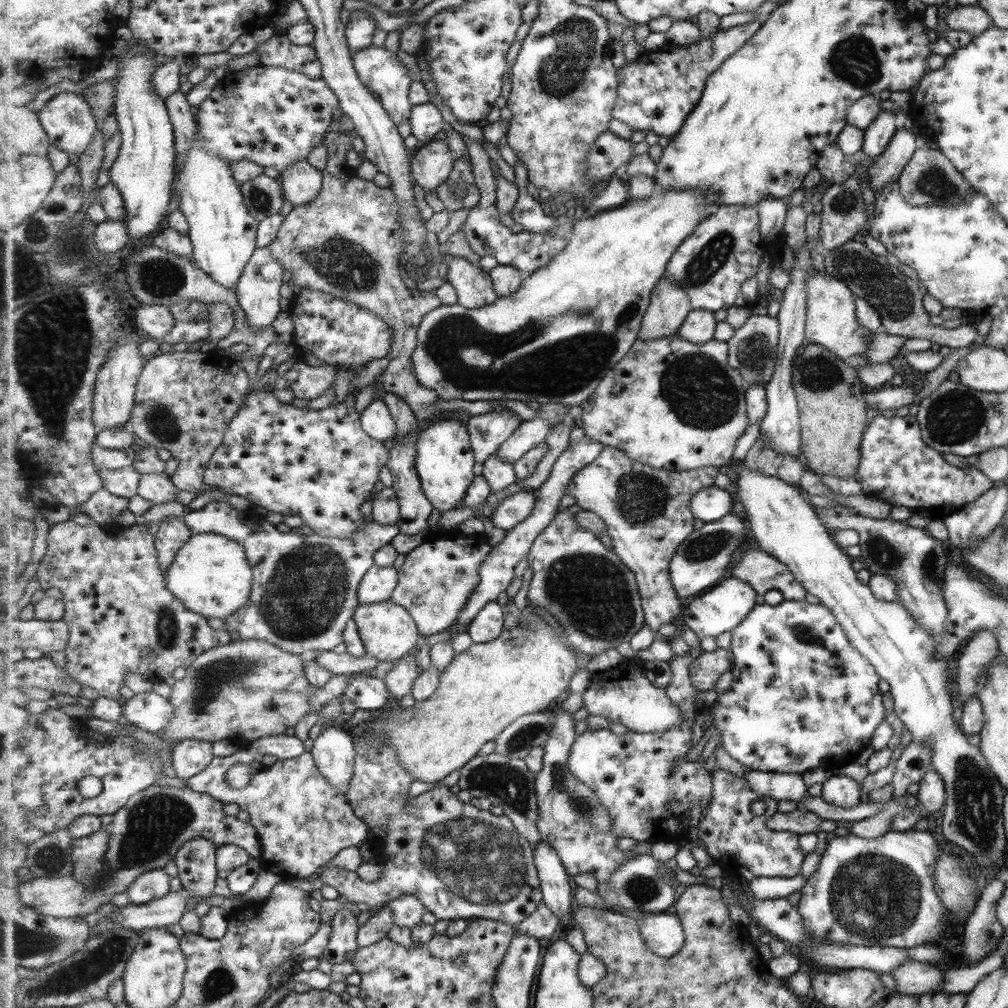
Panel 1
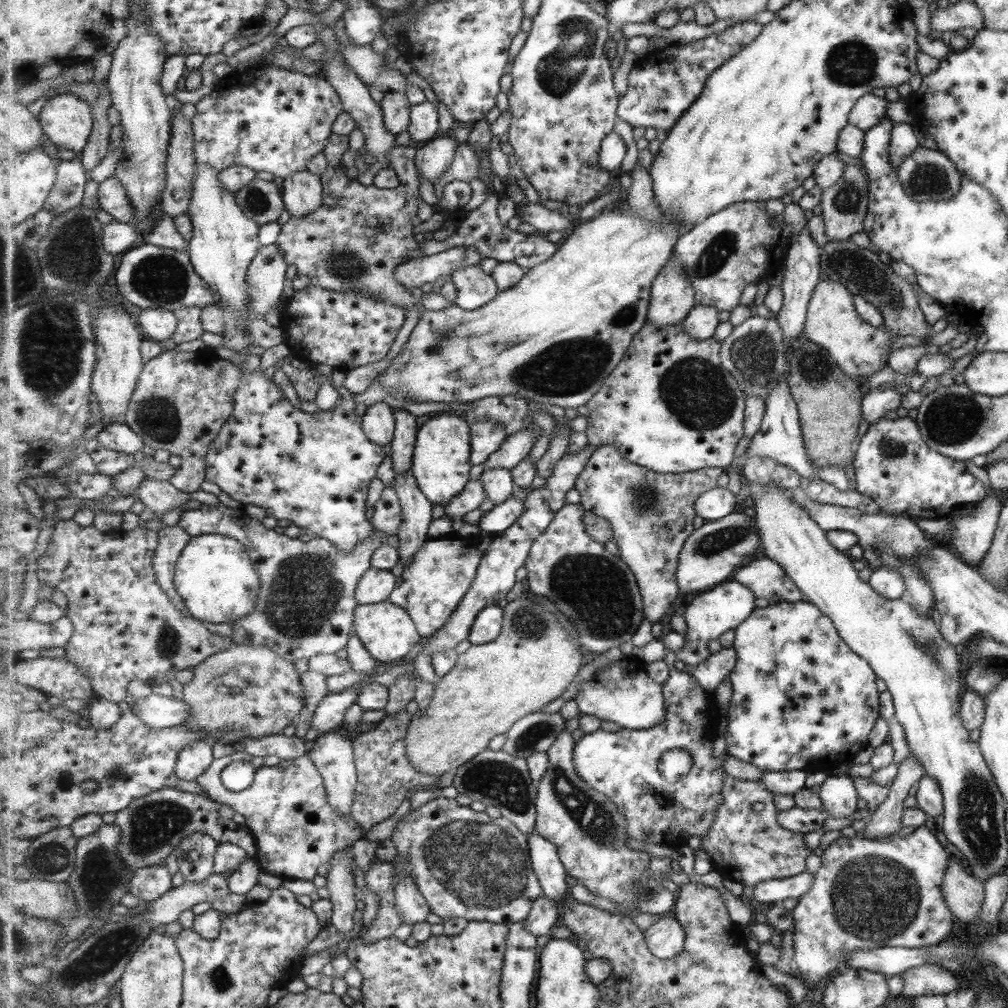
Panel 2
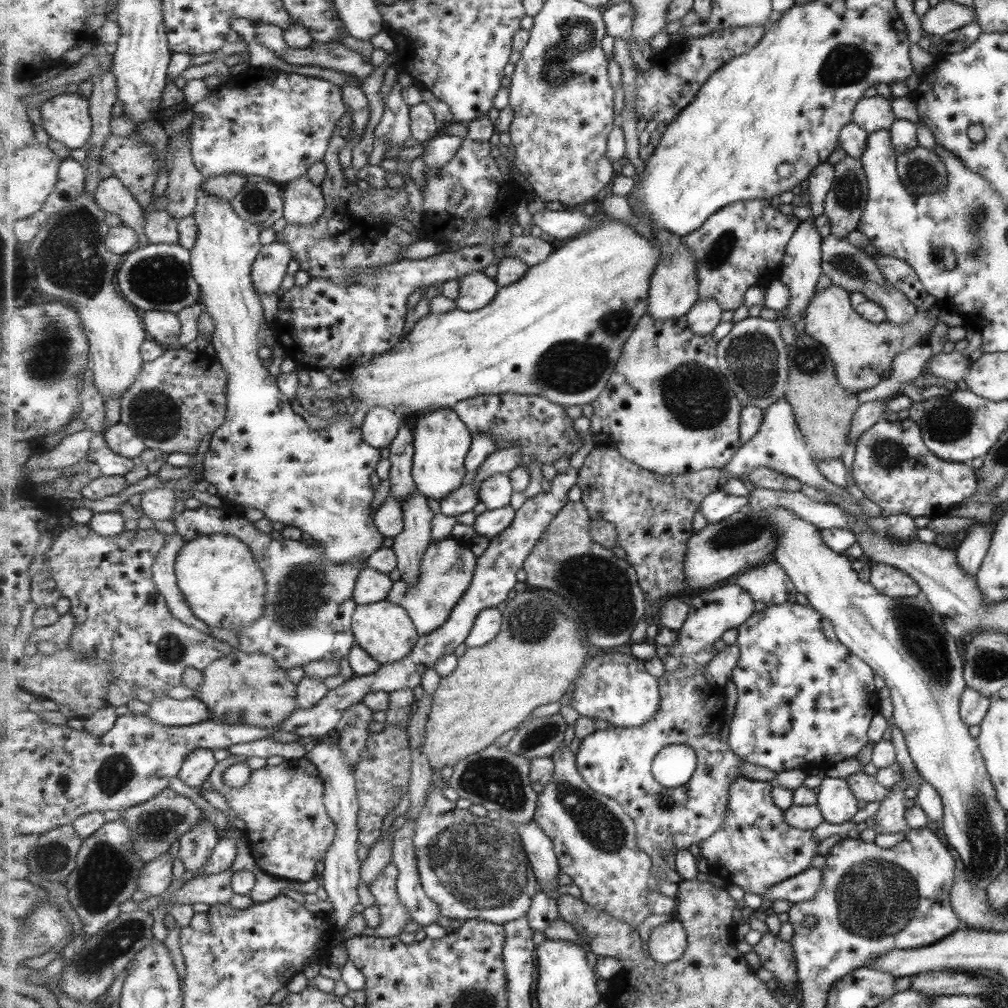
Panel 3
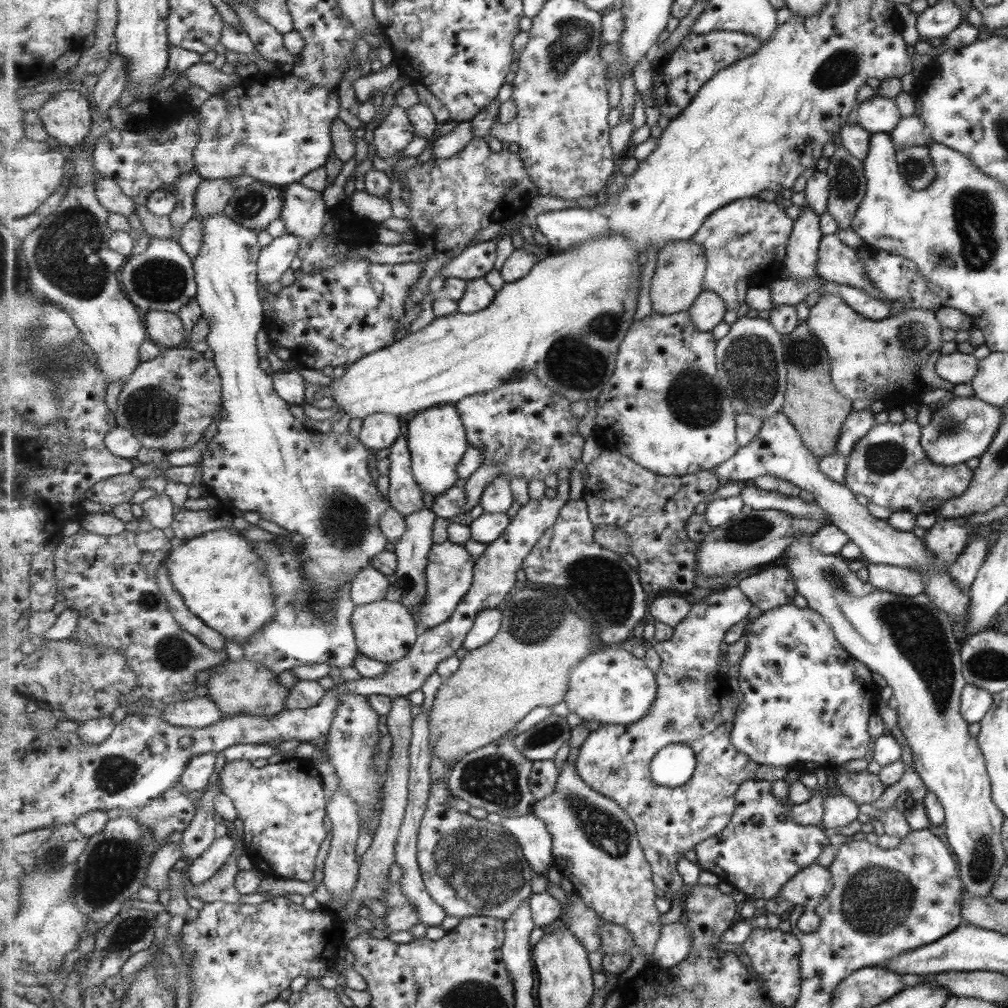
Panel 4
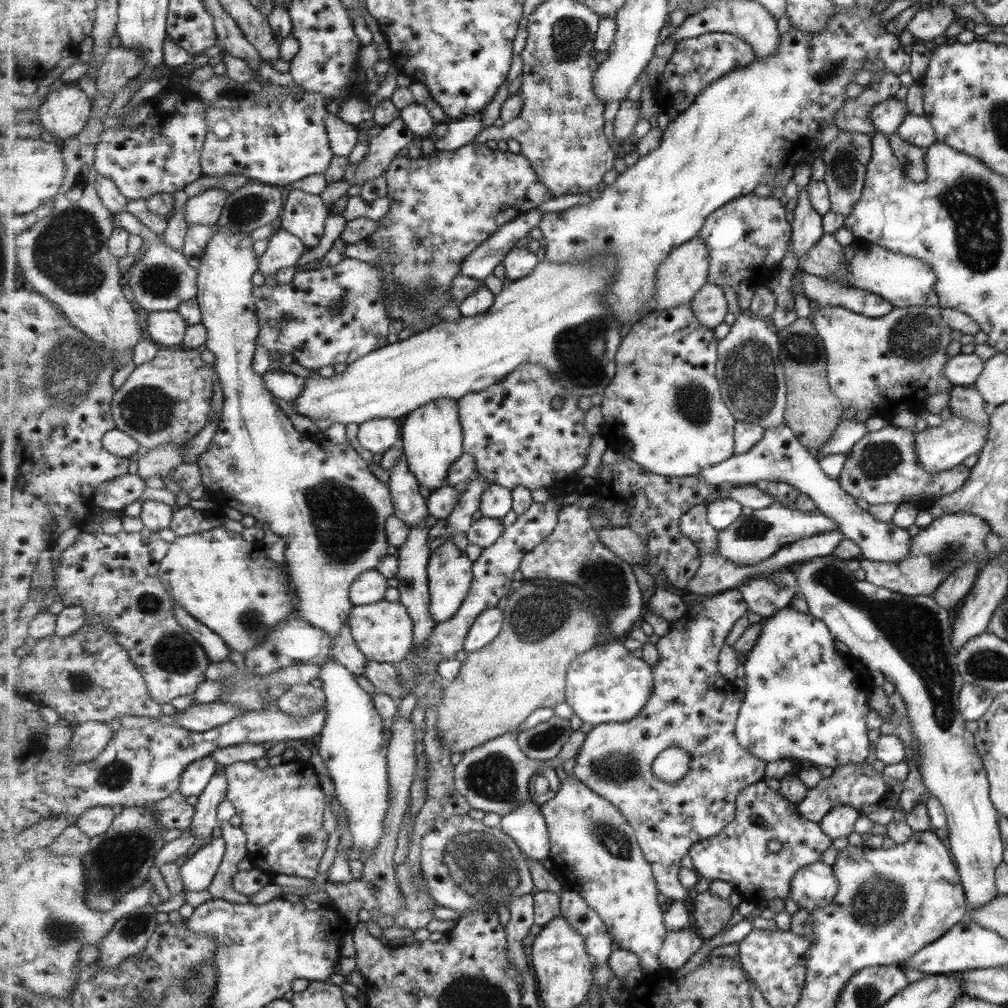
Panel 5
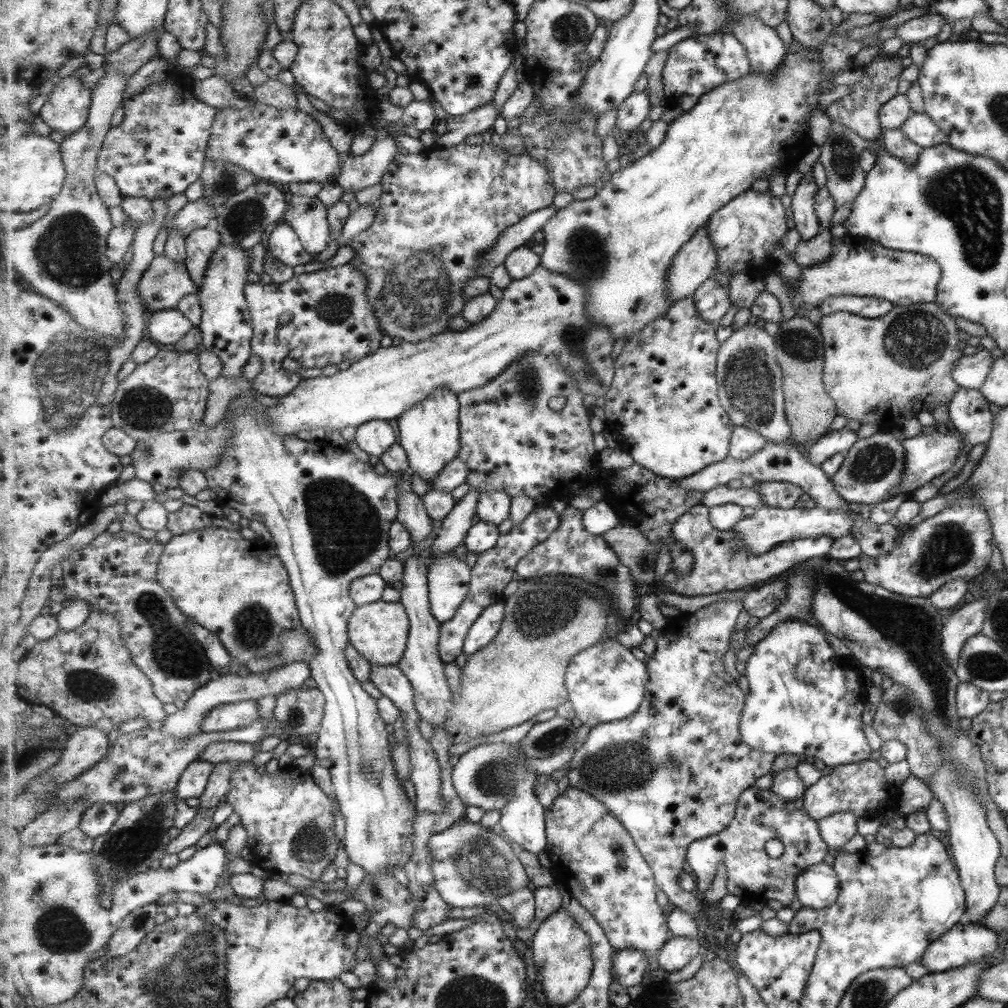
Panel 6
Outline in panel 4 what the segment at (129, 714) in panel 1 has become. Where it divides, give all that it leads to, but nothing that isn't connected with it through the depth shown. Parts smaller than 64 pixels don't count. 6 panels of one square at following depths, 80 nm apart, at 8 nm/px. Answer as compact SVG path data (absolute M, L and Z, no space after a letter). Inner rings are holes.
M195 697L187 701L165 704L161 718L173 726L205 728L217 724L226 714L209 697Z

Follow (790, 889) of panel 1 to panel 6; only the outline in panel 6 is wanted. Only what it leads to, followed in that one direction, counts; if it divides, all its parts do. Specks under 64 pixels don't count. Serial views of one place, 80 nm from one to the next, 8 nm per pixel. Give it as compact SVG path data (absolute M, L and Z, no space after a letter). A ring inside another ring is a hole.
M819 863L809 866L797 879L797 897L803 908L828 908L839 893L838 878L831 866Z

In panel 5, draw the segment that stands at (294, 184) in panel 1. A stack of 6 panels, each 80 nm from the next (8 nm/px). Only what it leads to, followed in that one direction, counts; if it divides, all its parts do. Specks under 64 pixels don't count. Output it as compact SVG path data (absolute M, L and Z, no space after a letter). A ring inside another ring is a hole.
M289 188L285 199L281 228L298 236L307 248L319 246L325 236L325 222L331 214L321 196Z

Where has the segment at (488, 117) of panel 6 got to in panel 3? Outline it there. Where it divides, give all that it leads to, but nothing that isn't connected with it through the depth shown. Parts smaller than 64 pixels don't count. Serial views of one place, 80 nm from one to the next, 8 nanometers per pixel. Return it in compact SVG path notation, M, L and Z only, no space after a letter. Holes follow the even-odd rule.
M438 135L425 142L426 151L423 154L425 168L445 168L466 141L466 137Z

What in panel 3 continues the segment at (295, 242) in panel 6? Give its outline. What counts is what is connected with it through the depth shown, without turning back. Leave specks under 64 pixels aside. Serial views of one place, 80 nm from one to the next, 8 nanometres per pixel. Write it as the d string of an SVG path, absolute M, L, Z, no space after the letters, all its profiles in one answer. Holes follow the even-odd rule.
M279 240L261 249L253 265L254 283L260 294L273 294L279 290L293 259L289 244Z

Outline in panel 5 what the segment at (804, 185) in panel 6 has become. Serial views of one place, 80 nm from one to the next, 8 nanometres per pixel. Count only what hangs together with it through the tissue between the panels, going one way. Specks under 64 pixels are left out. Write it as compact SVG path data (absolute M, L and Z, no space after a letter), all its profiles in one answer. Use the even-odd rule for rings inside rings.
M805 186L798 193L798 201L794 211L793 227L793 246L801 260L806 257L808 248L819 240L823 234L821 230L821 215L815 212L815 209L809 202L809 189Z

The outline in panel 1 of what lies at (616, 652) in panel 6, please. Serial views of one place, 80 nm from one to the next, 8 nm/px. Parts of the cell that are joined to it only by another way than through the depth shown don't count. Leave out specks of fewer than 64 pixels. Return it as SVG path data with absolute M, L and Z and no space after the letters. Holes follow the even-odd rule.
M624 660L619 666L596 672L583 695L583 706L591 715L606 716L633 732L663 732L682 721L683 712L673 704L666 689L656 685L644 671L644 662Z

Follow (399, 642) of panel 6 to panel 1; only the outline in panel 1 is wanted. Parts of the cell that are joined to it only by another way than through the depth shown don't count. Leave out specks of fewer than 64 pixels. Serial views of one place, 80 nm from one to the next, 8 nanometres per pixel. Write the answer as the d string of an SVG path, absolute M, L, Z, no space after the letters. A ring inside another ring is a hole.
M392 600L377 604L360 605L354 614L358 629L366 646L367 653L379 661L399 661L420 642L416 620L406 608Z

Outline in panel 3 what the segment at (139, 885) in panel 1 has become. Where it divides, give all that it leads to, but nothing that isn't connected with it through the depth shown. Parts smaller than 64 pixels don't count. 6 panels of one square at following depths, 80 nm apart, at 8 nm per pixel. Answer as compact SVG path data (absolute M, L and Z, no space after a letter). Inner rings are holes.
M167 852L161 858L146 864L141 878L139 878L140 886L137 890L143 892L147 898L163 894L171 886L171 882L175 880L173 860L173 854Z

